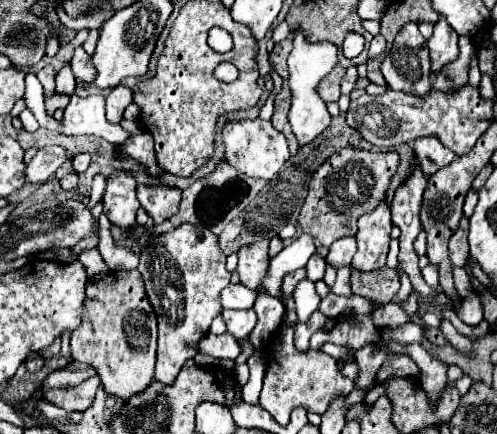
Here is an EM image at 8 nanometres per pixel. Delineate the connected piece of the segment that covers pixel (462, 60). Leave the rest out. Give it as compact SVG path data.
M469 36L459 38L459 56L453 62L449 62L445 68L441 68L441 72L435 74L435 82L433 82L435 90L457 92L469 82L469 66L475 52L473 46L475 44Z

